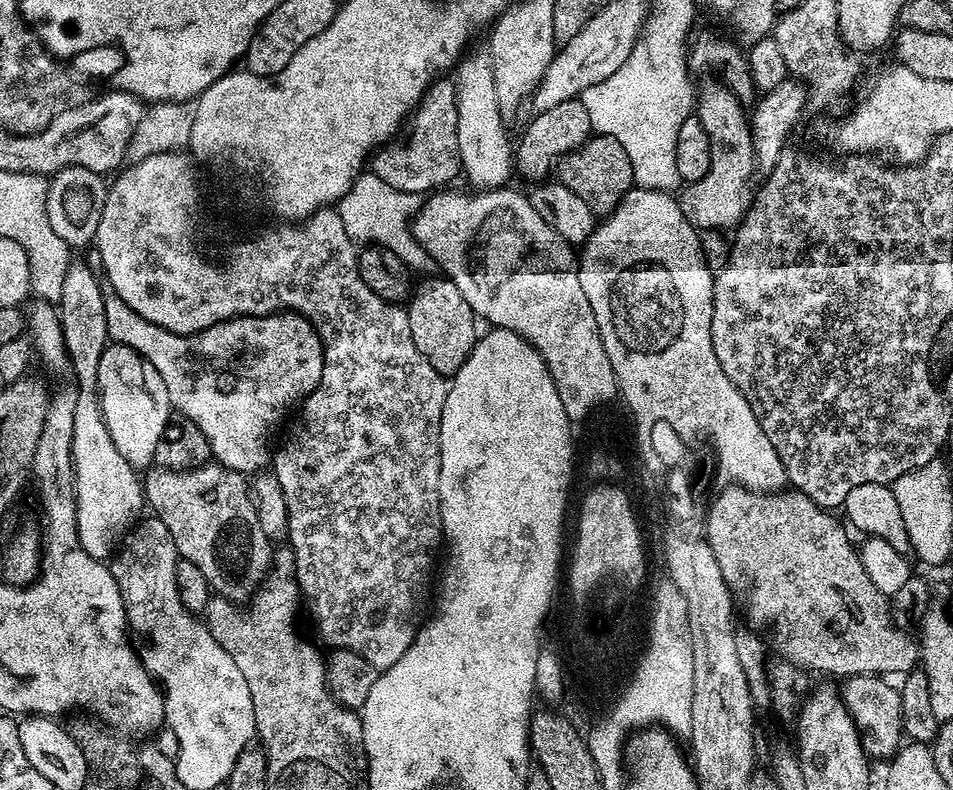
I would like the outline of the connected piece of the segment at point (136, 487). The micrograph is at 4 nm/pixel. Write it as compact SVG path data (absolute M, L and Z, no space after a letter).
M74 380L74 432L71 444L76 492L77 543L96 560L109 559L141 517L146 501L139 473L116 449L102 416L98 380Z

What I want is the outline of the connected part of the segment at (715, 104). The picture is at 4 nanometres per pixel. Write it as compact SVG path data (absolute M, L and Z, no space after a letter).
M723 83L708 84L701 92L699 89L694 112L710 138L710 174L685 189L687 200L682 204L686 218L698 230L735 229L752 204L754 188L748 185L748 179L757 175L758 169L750 116L746 110L744 113L744 108L742 101Z

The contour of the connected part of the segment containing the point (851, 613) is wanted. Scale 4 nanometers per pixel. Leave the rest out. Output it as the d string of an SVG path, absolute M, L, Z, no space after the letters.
M724 486L708 508L708 521L705 522L704 528L702 527L702 532L714 558L718 558L722 578L726 578L733 593L744 592L744 616L749 620L748 624L761 633L769 632L773 642L776 643L777 650L784 655L785 661L796 666L802 664L806 668L813 668L816 672L829 672L832 676L840 676L839 678L889 674L888 672L907 674L917 667L920 659L920 645L915 639L911 640L908 637L911 635L905 629L892 622L889 597L878 590L878 587L871 582L870 576L866 574L863 563L860 561L859 551L854 546L852 549L852 544L848 541L849 529L843 523L840 525L832 516L835 515L829 509L820 508L810 497L797 490L749 490L744 486Z

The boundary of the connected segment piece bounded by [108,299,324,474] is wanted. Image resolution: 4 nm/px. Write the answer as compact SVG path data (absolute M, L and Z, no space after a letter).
M115 299L110 302L110 308L108 309L108 339L117 344L125 344L128 347L132 347L138 354L148 359L162 376L162 381L165 382L169 391L169 400L173 409L179 415L190 418L190 422L198 422L202 434L206 434L206 442L210 442L210 450L215 463L220 464L223 468L229 468L235 472L245 474L255 474L269 467L270 448L268 452L268 443L272 440L272 431L279 426L280 419L287 414L288 407L295 400L296 403L303 401L304 397L308 396L318 386L318 382L322 378L322 366L324 365L324 347L320 345L320 339L315 330L312 329L312 324L305 320L303 316L298 316L290 311L270 316L236 316L232 320L219 320L214 326L197 332L194 336L179 336L173 332L166 331L164 328L154 326L150 322L146 322L146 318L134 314L134 310L126 308L121 300Z

